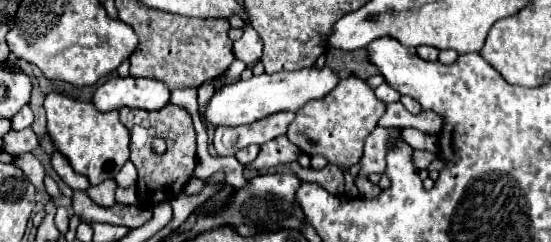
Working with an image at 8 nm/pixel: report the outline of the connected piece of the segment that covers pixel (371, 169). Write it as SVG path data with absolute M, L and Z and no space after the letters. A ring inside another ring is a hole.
M376 127L364 141L364 155L360 159L358 177L368 177L372 173L384 173L386 169L386 139L388 129Z

